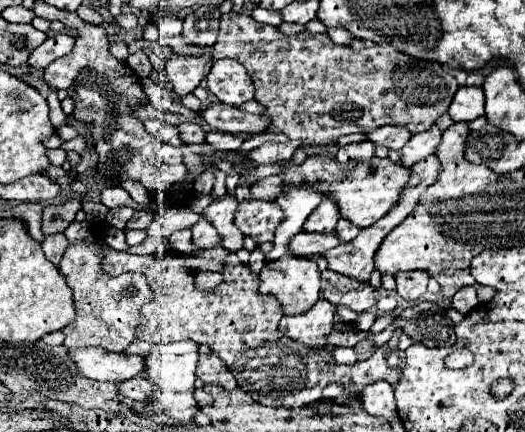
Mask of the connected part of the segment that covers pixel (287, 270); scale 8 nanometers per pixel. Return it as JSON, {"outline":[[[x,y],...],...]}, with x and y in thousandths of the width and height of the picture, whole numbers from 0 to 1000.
{"outline":[[[539,595],[539,600],[528,600],[520,609],[509,609],[493,632],[493,650],[497,650],[493,655],[497,683],[520,683],[531,697],[539,729],[581,725],[608,692],[608,669],[611,669],[608,623],[604,623],[600,604],[592,604],[592,600]]]}

